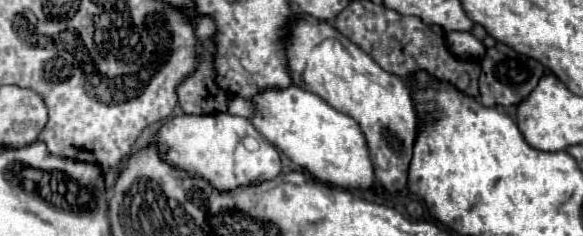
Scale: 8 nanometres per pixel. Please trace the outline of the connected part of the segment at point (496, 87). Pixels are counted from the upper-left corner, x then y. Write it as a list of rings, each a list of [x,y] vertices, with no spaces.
[[[497,42],[493,48],[487,48],[481,62],[481,76],[479,76],[481,102],[485,106],[515,106],[537,86],[543,74],[545,74],[543,64],[529,58],[529,68],[527,68],[527,56]]]

